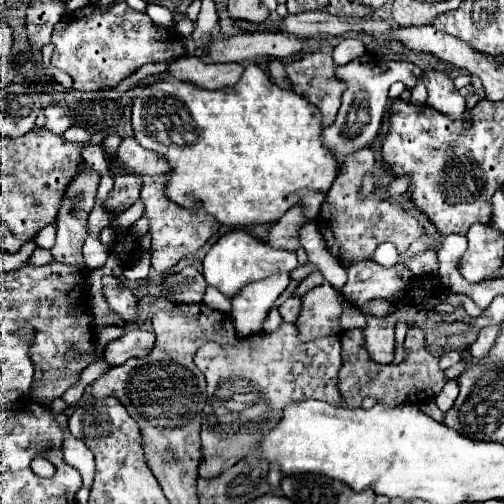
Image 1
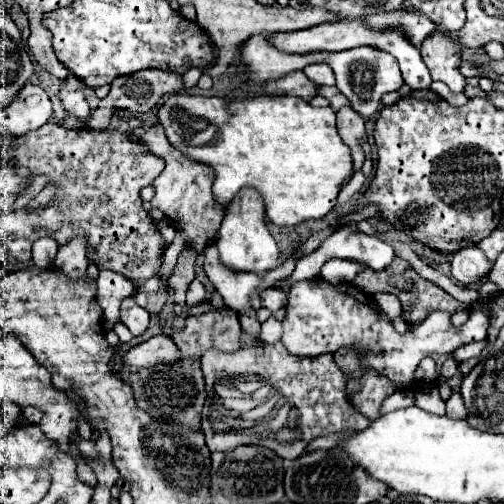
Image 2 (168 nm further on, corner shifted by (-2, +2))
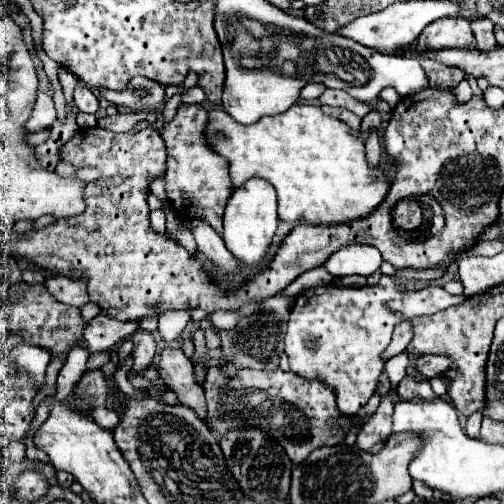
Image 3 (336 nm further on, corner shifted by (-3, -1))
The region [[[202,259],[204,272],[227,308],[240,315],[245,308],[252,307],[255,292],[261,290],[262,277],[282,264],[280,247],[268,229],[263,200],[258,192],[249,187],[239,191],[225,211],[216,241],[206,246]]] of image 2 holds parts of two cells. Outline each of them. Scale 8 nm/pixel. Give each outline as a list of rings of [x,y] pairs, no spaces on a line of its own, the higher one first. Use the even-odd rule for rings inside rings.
[[[249,187],[242,188],[226,209],[221,228],[213,243],[221,264],[234,272],[254,272],[264,277],[267,272],[279,268],[282,264],[280,247],[268,229],[261,195]]]
[[[213,242],[206,246],[202,259],[204,272],[227,308],[240,315],[245,308],[252,307],[255,292],[261,290],[262,276],[254,272],[234,272],[225,268],[220,262],[219,253]]]

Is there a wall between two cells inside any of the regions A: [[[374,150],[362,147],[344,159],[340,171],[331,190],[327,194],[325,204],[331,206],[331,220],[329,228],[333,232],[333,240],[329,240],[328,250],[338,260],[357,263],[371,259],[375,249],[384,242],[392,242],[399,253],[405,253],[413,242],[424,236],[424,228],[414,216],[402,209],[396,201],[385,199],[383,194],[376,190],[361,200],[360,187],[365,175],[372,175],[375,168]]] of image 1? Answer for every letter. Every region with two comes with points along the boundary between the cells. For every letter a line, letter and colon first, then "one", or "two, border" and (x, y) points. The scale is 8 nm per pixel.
A: one

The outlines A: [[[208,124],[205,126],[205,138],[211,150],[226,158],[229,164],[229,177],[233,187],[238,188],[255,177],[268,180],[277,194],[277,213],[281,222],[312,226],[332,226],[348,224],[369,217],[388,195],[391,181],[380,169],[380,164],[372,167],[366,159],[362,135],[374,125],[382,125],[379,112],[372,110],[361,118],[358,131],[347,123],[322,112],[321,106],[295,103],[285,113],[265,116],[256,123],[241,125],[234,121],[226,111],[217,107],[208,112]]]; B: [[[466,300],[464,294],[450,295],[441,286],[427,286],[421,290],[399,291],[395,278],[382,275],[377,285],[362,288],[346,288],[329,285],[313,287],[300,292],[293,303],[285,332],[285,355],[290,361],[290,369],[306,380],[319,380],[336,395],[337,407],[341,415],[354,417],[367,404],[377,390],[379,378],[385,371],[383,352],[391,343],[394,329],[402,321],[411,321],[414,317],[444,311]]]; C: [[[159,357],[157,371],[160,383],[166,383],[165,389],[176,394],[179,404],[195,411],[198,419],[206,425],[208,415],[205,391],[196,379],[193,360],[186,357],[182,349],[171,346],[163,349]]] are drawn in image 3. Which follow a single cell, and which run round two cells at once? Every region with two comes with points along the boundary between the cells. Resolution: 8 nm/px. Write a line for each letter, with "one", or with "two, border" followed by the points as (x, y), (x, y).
A: one
B: one
C: one

